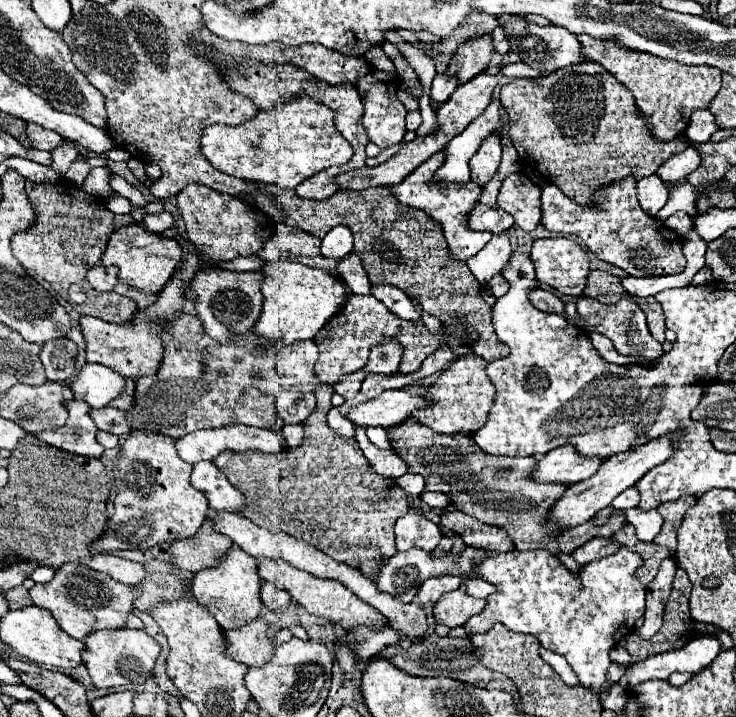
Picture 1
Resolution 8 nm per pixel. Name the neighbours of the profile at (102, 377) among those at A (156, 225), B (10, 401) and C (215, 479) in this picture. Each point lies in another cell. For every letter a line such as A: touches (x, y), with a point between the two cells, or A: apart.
A: apart
B: touches (70, 390)
C: apart

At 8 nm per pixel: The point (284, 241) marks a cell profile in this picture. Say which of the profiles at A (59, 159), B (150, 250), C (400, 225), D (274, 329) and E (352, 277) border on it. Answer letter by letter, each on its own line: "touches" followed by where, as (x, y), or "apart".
A: apart
B: apart
C: touches (302, 231)
D: touches (303, 264)
E: touches (335, 268)

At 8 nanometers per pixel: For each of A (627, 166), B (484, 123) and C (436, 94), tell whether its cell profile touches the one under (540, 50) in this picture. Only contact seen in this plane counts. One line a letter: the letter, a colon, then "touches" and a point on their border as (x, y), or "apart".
A: touches (567, 66)
B: apart
C: apart

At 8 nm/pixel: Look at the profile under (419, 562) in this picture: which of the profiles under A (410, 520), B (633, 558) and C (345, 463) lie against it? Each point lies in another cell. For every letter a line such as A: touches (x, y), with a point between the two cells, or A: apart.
A: touches (417, 549)
B: touches (472, 566)
C: touches (382, 565)

